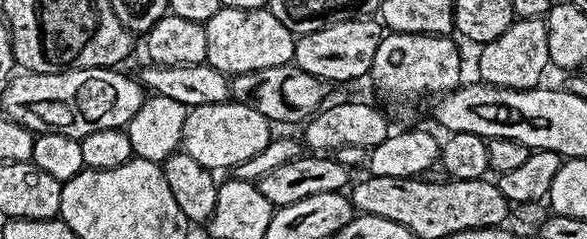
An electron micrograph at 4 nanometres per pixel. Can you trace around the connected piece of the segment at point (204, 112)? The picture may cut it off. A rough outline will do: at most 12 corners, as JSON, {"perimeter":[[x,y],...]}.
{"perimeter":[[223,103],[189,109],[180,148],[232,171],[263,151],[270,121]]}

